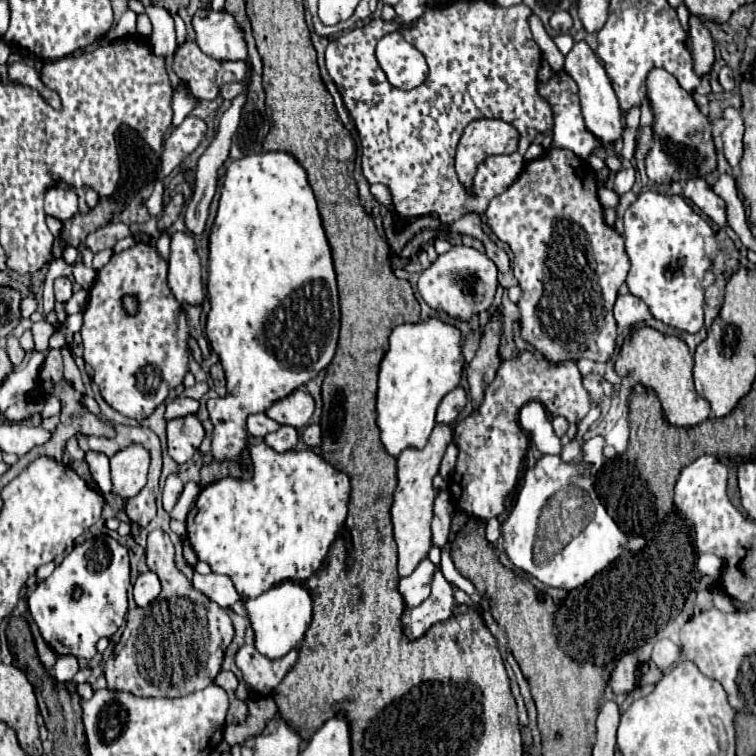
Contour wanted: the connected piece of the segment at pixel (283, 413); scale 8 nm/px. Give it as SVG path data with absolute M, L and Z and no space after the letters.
M294 390L290 396L278 400L266 414L286 426L304 428L314 412L314 398L306 390Z

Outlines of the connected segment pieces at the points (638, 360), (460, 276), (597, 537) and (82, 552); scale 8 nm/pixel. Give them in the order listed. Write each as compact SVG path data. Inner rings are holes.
M648 326L634 330L624 340L616 358L616 372L620 376L634 376L640 384L652 388L662 402L668 422L674 426L696 426L710 416L710 404L694 390L692 366L692 354L684 340L676 336L664 336Z
M460 244L454 246L450 252L440 254L438 260L422 272L418 280L418 290L432 308L444 310L450 316L458 316L460 320L468 320L472 314L478 314L492 304L498 286L496 274L498 270L486 254Z
M542 456L536 462L536 466L526 472L516 504L506 522L502 524L504 548L512 564L536 576L546 586L562 588L568 592L582 586L598 572L602 572L606 566L610 566L626 550L628 542L628 536L608 516L605 508L596 512L594 501L599 497L595 492L592 477L585 474L585 470L589 467L584 462L575 465L566 464L560 460L560 456ZM548 546L554 548L560 546L560 548L548 554L544 552Z
M98 536L90 538L84 544L78 544L52 572L50 578L42 580L38 588L28 596L28 608L34 618L34 622L40 628L42 638L48 642L48 646L58 654L70 654L76 658L92 660L96 654L96 644L100 638L110 638L120 624L125 621L128 610L128 589L130 588L130 560L126 547L118 544L110 536ZM74 584L82 584L82 598L72 600L70 592Z

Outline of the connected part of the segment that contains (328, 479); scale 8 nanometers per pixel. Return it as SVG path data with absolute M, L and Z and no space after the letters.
M250 446L252 458L252 480L222 478L206 488L194 502L188 514L188 540L198 554L198 560L206 562L212 572L226 574L232 578L240 596L256 598L286 578L306 580L314 570L320 568L336 534L346 518L346 498L350 496L350 482L344 472L336 470L322 456L312 450L284 452L278 454L270 446Z

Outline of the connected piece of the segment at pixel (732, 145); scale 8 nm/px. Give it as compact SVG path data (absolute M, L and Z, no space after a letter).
M726 108L724 110L724 118L726 118L726 128L722 132L722 140L724 140L724 156L726 160L736 168L740 158L742 158L742 134L744 134L744 120L740 110L736 108Z

